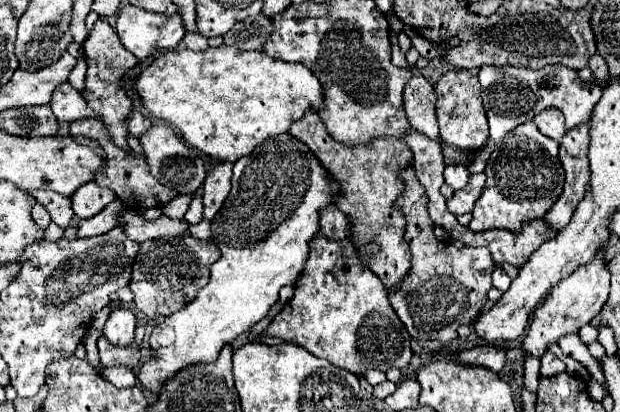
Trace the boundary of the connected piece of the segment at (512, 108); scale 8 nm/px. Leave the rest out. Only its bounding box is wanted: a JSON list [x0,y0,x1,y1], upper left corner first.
[478,66,602,140]

